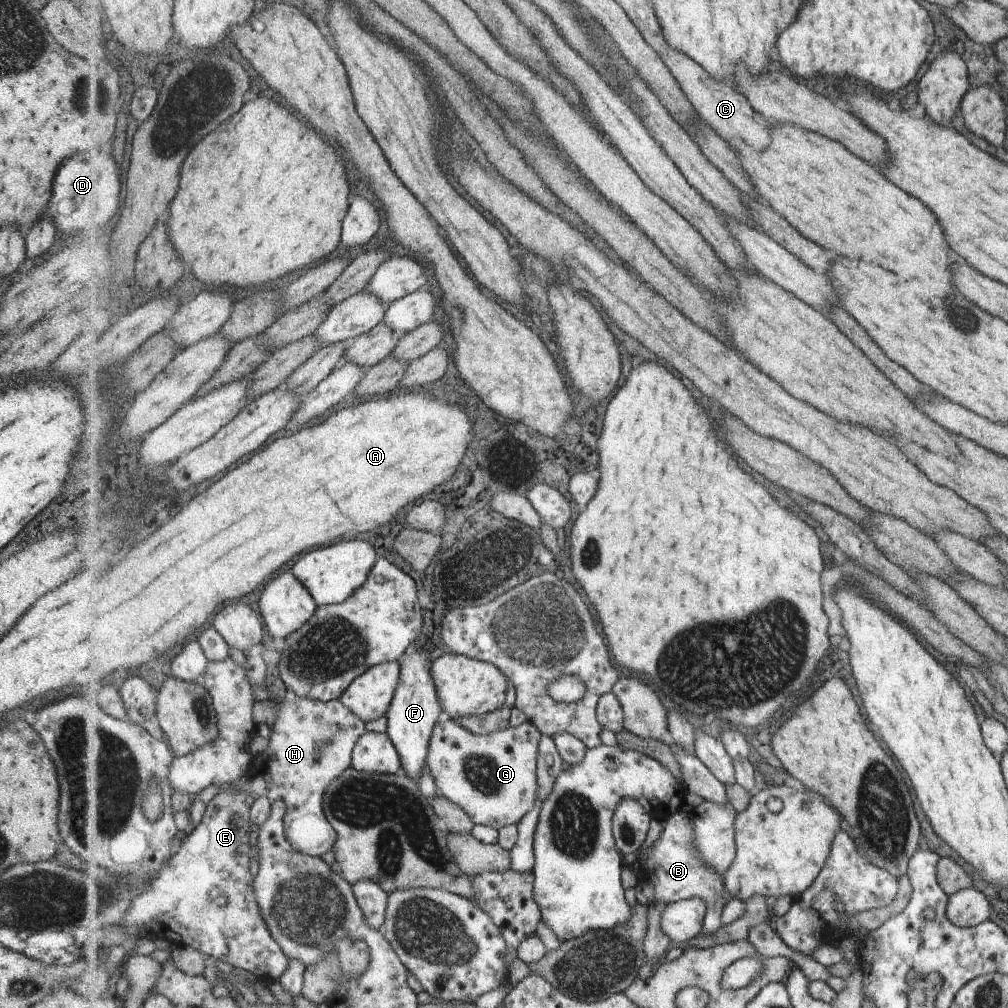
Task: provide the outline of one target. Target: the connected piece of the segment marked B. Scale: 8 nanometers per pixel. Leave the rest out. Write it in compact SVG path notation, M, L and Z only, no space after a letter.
M687 807L678 813L672 814L667 820L660 837L651 846L648 865L643 870L644 874L637 881L649 881L655 889L656 900L664 903L674 903L682 896L684 898L702 897L708 906L707 919L704 924L703 934L719 932L725 925L722 914L725 904L724 878L699 855L700 850L696 845L695 823L692 819L693 812Z

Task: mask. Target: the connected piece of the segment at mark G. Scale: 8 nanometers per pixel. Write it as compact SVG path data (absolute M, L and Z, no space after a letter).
M445 717L435 725L430 740L430 752L426 760L427 772L444 797L449 798L465 810L474 824L487 825L501 830L503 826L519 824L533 810L541 796L539 792L538 758L543 735L531 722L507 730L478 735L461 728L452 718Z

